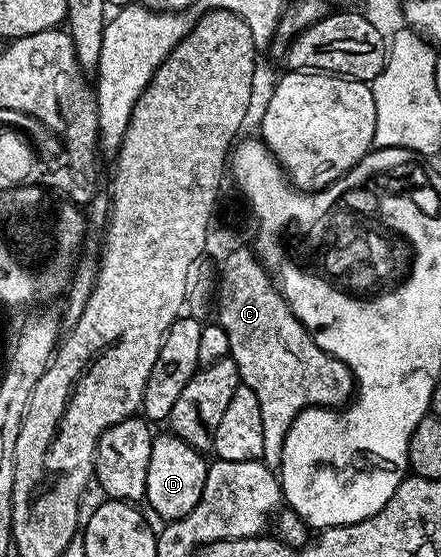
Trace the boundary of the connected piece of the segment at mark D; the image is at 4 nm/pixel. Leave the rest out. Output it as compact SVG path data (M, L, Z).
M158 433L154 437L152 457L148 461L148 481L144 503L145 506L150 506L162 521L169 521L184 517L192 513L192 509L196 509L204 493L208 459L203 452L192 449L192 445L185 443L180 436L173 433L165 434Z

